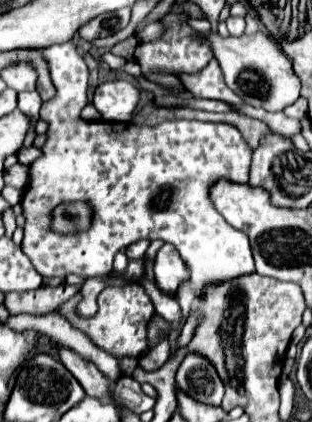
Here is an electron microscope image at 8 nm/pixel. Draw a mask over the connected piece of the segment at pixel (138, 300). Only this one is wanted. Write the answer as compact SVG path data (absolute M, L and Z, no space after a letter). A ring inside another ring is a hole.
M132 282L126 286L110 286L110 288L102 290L98 296L98 312L92 318L82 318L76 314L76 304L80 300L82 300L82 294L78 292L64 306L60 306L58 312L62 312L76 328L86 332L98 348L106 350L108 354L112 354L116 358L124 358L124 356L140 358L148 350L146 336L148 336L150 316L154 316L154 304L148 298L144 286L140 286L138 282Z

